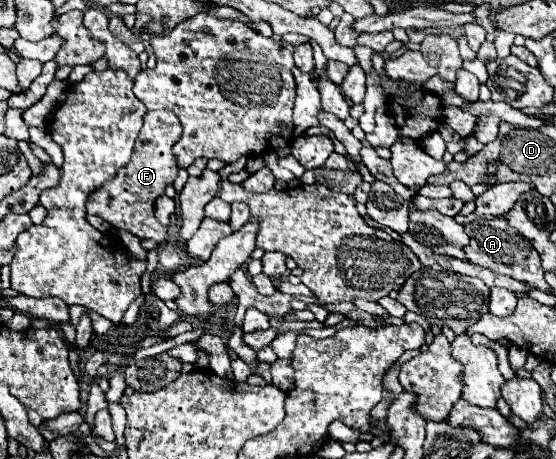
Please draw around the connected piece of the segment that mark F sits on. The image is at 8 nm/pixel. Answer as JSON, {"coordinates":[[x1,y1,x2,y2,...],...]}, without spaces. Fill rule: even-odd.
{"coordinates":[[167,110,147,112,143,128,135,144,137,156,131,156,131,162,118,171,114,180,103,184,99,190,95,190,93,200,89,200,87,204,87,212,99,214,99,216,105,214,105,220,109,224,113,224,115,228,129,230,137,238,151,238,157,244,165,242,167,228,155,220,153,208,155,208,155,200,165,192,167,184,173,184,173,180,177,178,179,166,175,162,171,148,179,140,179,136,181,136,181,124,173,112,167,112]]}

